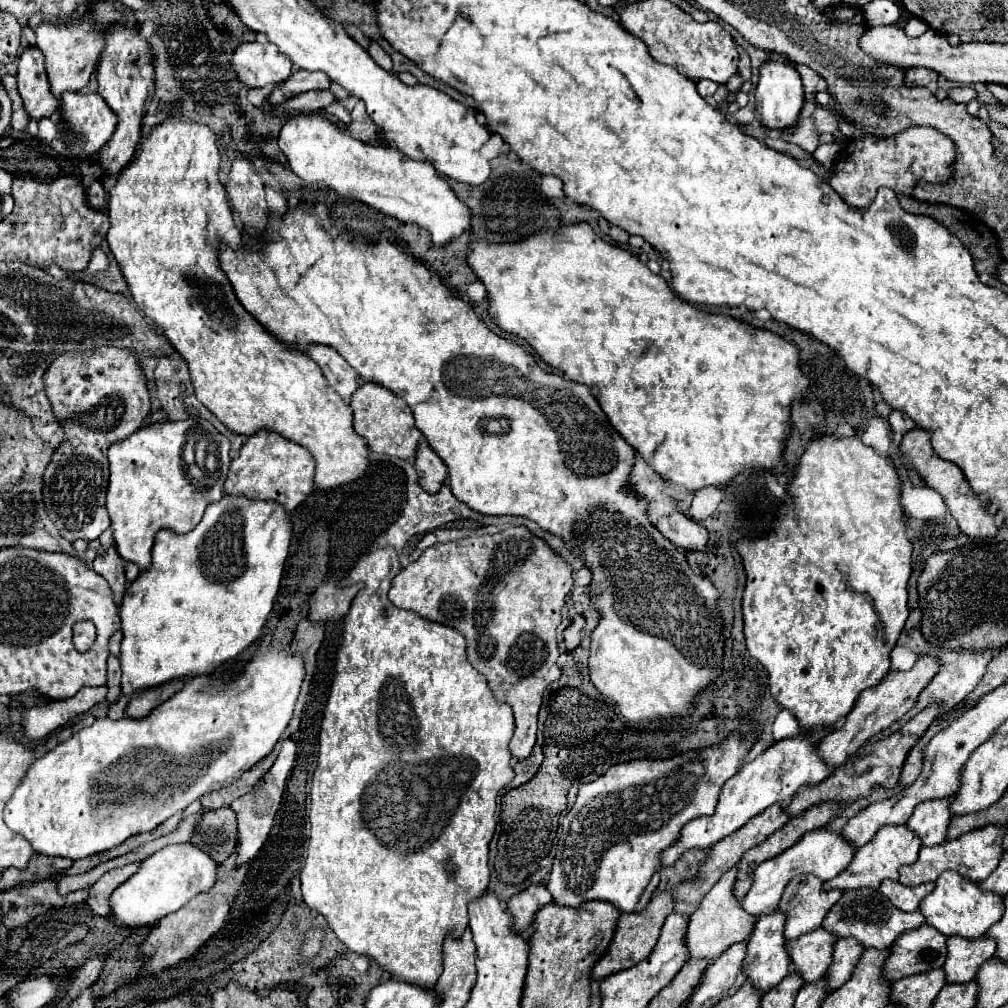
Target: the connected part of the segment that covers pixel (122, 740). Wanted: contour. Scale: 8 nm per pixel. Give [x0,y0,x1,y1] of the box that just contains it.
[5,649,305,861]

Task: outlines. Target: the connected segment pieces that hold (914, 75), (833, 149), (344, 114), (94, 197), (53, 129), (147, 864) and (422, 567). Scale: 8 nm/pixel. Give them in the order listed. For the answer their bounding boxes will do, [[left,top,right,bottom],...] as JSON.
[[907,67,937,93],[811,143,841,169],[323,102,351,125],[87,181,107,209],[39,117,57,145],[109,843,217,929],[389,527,571,759]]

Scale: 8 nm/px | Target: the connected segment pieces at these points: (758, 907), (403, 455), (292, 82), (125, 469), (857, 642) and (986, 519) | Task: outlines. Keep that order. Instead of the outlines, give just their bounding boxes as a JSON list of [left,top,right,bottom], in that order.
[[741,827,855,917],[351,383,423,461],[267,69,331,105],[107,419,229,571],[737,433,913,729],[901,429,997,537]]

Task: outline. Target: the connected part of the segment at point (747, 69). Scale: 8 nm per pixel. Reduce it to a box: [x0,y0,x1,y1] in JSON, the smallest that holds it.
[737,46,752,81]

